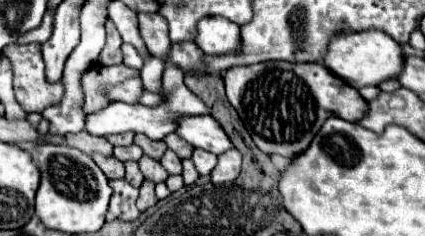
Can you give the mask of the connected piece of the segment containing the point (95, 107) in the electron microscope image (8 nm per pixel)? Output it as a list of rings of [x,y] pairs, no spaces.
[[[124,63],[120,65],[94,65],[82,75],[82,91],[84,91],[84,113],[96,113],[102,107],[110,105],[110,99],[106,97],[104,89],[108,85],[122,83],[124,79],[130,77],[140,77],[140,71],[126,67]]]

